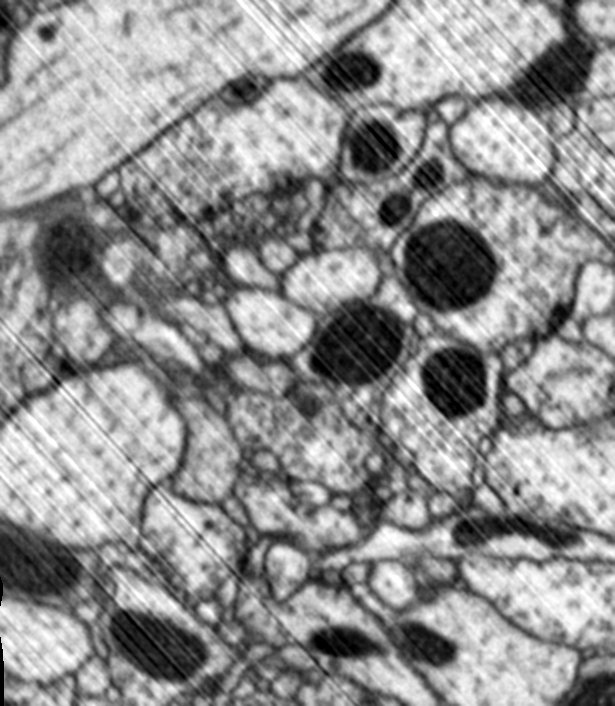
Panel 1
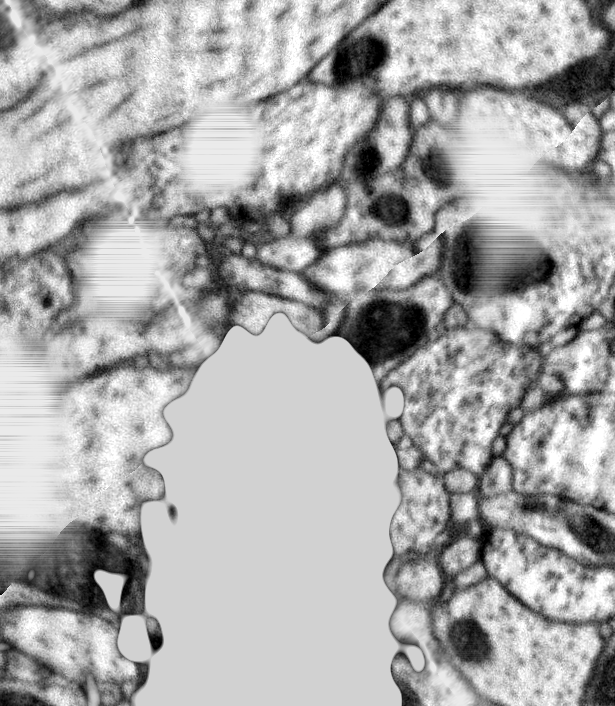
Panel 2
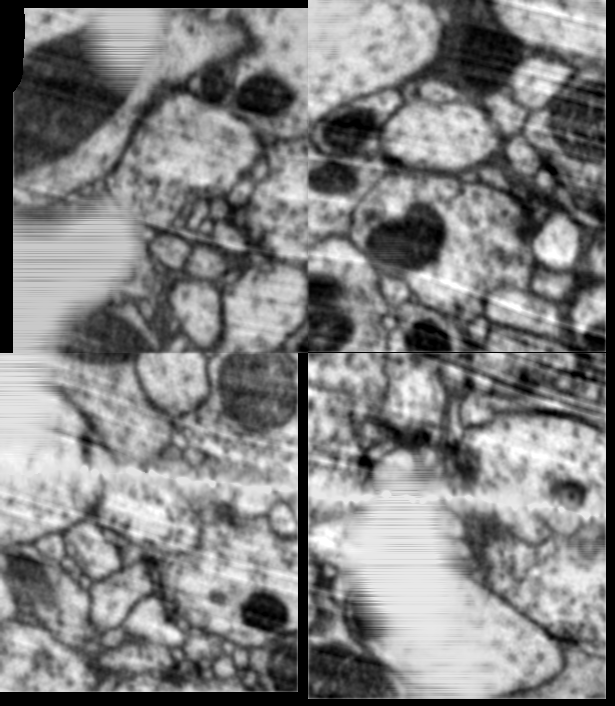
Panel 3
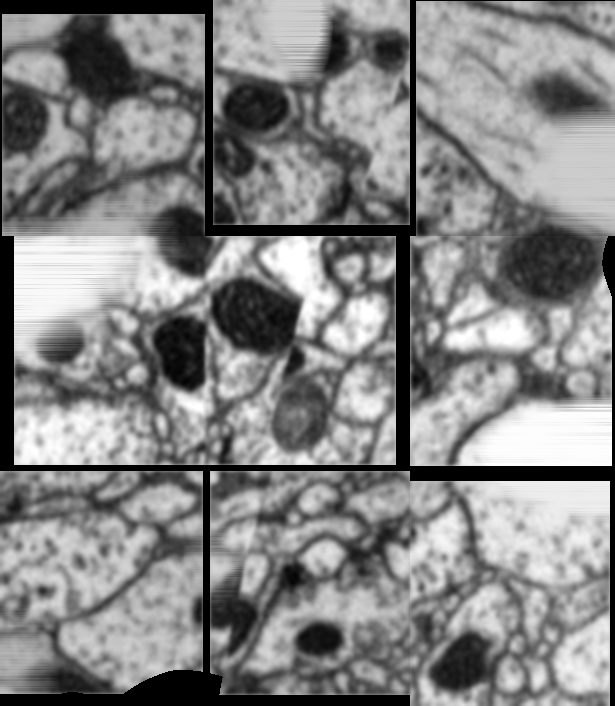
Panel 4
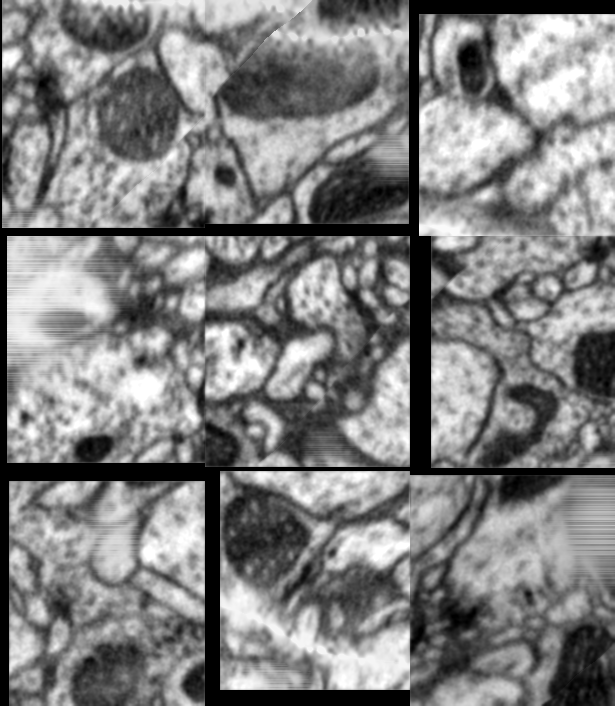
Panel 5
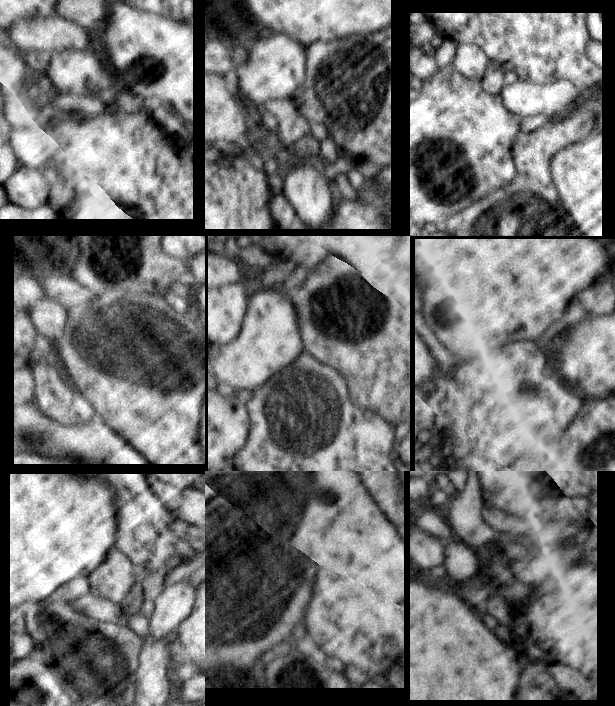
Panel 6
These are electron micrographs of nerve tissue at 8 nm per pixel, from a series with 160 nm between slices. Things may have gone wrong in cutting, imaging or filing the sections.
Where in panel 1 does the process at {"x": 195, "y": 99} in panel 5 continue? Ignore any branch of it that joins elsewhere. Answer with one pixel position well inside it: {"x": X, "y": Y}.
{"x": 322, "y": 282}

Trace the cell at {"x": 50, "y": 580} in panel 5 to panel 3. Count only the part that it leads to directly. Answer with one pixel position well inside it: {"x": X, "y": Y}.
{"x": 173, "y": 369}

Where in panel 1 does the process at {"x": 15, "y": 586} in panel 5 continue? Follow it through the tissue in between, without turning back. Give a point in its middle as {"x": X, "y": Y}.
{"x": 94, "y": 679}

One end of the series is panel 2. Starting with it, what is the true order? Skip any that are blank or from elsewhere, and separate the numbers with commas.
2, 1, 4, 3, 6, 5

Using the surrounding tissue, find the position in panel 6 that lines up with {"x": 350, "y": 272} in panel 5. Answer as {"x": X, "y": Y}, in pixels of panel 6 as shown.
{"x": 444, "y": 539}

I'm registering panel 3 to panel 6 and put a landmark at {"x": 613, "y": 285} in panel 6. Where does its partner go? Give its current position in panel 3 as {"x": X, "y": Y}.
{"x": 399, "y": 68}

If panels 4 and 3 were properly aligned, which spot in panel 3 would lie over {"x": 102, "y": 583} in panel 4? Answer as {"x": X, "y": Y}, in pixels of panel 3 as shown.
{"x": 530, "y": 601}

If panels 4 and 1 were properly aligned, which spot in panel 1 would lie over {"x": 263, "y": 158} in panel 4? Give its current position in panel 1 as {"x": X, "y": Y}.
{"x": 363, "y": 186}

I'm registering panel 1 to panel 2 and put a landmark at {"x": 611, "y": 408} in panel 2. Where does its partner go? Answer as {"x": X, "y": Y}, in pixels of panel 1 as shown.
{"x": 593, "y": 434}

